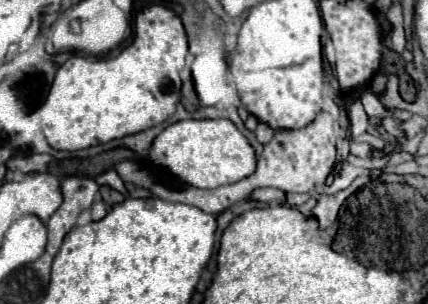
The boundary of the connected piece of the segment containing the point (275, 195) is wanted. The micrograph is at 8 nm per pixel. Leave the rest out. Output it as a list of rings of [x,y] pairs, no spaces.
[[[258,188],[248,196],[248,200],[262,200],[266,204],[276,204],[284,202],[284,192],[278,188]]]

